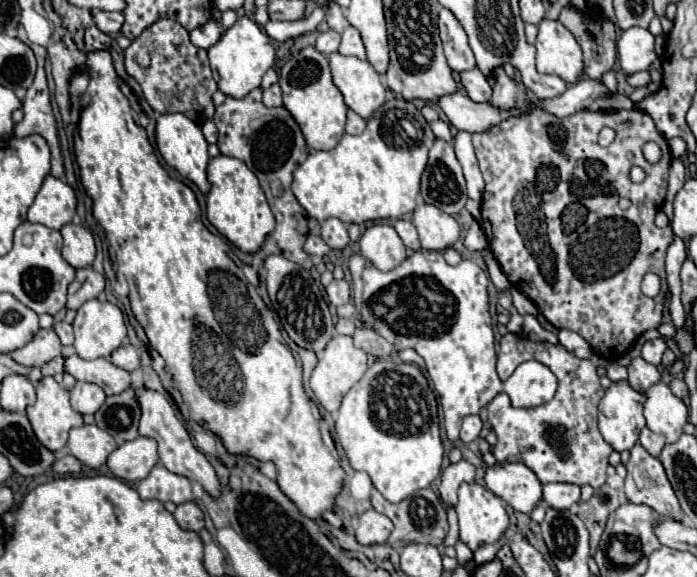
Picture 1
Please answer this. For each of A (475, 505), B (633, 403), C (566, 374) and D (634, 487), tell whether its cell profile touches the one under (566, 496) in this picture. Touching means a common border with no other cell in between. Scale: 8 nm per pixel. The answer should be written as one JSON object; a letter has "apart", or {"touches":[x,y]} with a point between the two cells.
{"A":"apart","B":"apart","C":{"touches":[562,482]},"D":"apart"}

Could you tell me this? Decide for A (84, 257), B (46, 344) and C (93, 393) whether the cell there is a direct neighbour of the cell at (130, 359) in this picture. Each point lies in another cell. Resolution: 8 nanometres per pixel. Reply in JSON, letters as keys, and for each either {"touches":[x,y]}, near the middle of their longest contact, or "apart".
{"A":"apart","B":"apart","C":"apart"}

